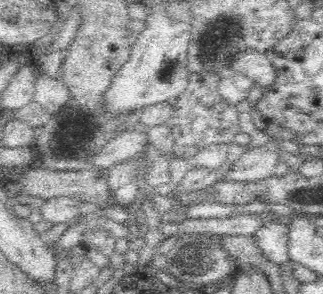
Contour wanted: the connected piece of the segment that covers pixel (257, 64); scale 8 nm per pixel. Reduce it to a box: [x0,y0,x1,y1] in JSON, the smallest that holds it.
[229,52,277,94]

